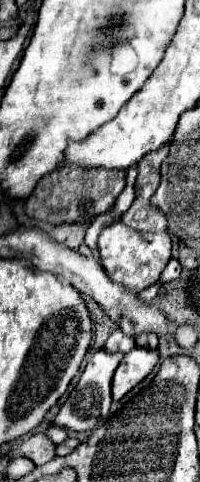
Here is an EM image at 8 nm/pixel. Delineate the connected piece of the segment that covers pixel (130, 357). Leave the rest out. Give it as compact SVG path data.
M134 347L128 355L124 355L112 379L114 401L120 401L134 385L138 385L154 369L156 363L158 363L158 351Z

